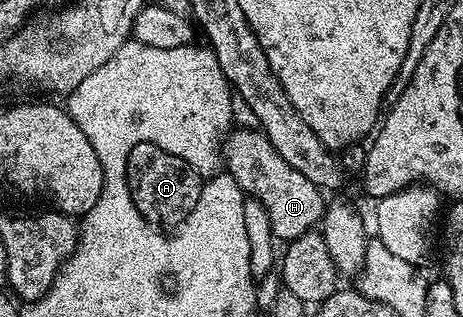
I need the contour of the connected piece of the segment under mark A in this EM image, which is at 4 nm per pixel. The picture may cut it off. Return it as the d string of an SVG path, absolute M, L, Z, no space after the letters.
M141 140L135 145L133 152L129 152L127 187L137 212L141 212L141 216L145 216L145 220L151 226L178 228L186 223L193 208L197 208L203 182L197 171L191 168L185 160L170 155L162 148L157 148L154 142L147 143Z

